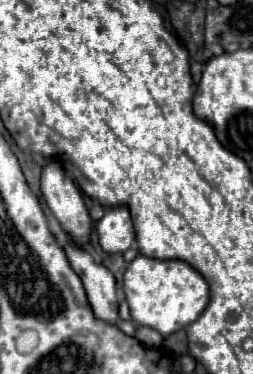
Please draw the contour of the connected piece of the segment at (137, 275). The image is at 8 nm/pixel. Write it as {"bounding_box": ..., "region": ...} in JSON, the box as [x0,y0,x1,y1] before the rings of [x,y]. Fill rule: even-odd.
{"bounding_box":[125,255,209,335],"region":[[[145,255],[135,257],[125,271],[125,299],[131,309],[133,321],[151,327],[161,335],[175,333],[193,323],[209,303],[209,285],[201,273],[189,263],[179,259],[151,259]]]}

